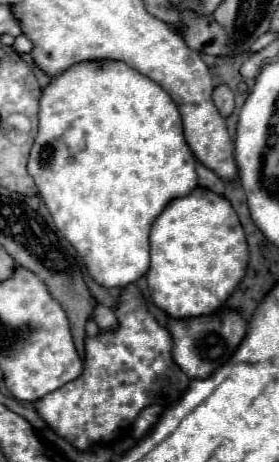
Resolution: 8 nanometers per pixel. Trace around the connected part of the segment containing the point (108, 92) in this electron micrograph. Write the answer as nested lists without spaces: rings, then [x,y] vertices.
[[[77,64],[73,68],[69,68],[67,72],[59,74],[57,78],[51,80],[51,84],[43,90],[41,94],[41,106],[39,106],[39,134],[35,138],[35,144],[31,148],[29,154],[29,174],[33,176],[39,196],[45,202],[47,210],[53,216],[55,226],[59,228],[59,232],[65,236],[65,240],[77,250],[77,254],[83,258],[87,272],[91,274],[91,278],[105,286],[105,288],[123,288],[127,284],[137,282],[139,278],[143,278],[149,270],[149,230],[151,224],[155,222],[155,218],[163,212],[163,208],[181,196],[187,196],[191,190],[197,188],[197,172],[195,172],[197,160],[193,156],[193,152],[189,150],[185,138],[183,138],[183,124],[181,124],[181,114],[175,106],[175,102],[171,100],[171,96],[159,88],[159,84],[147,80],[147,76],[139,74],[137,70],[129,68],[127,64]]]

